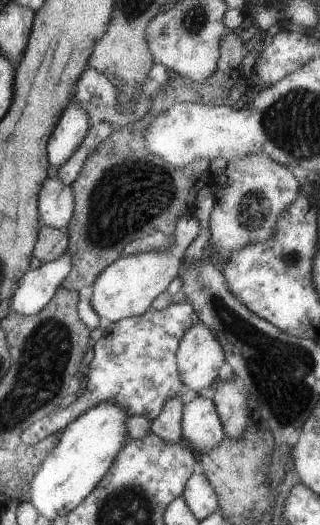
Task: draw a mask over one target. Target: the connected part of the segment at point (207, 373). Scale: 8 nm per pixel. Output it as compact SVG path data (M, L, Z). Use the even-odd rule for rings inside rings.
M204 323L193 325L183 335L176 352L176 363L179 377L187 389L199 395L202 389L212 386L218 380L224 362L223 347Z

